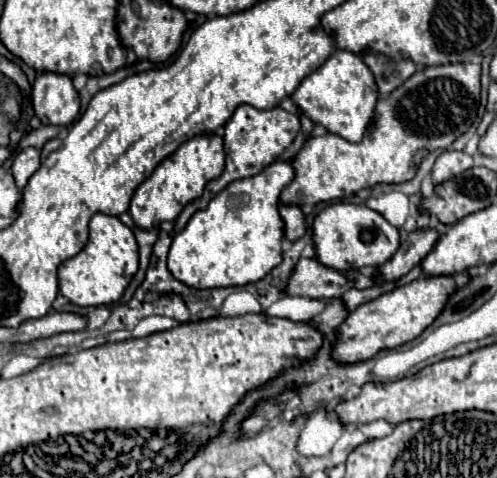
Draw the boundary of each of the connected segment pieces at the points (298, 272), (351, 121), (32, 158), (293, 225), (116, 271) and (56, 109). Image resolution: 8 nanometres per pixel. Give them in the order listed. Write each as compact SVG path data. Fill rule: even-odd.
M300 258L284 286L286 296L300 298L340 298L352 282L338 270L318 264L314 258Z
M336 50L318 70L308 74L298 84L290 100L314 124L324 126L328 132L348 142L360 142L374 116L374 106L378 102L378 86L360 56L348 50Z
M24 148L16 154L14 164L12 164L12 174L16 186L22 190L30 176L40 168L40 150L36 148Z
M280 206L280 218L284 222L284 238L296 242L306 232L304 214L298 206Z
M94 214L90 220L90 238L82 254L64 260L58 266L60 292L78 306L110 306L120 300L124 288L138 270L138 246L134 232L116 216Z
M42 72L32 90L32 104L36 116L42 120L42 124L54 124L54 126L68 126L74 122L74 118L80 112L80 98L76 88L72 86L72 78L66 74L56 74L56 72Z

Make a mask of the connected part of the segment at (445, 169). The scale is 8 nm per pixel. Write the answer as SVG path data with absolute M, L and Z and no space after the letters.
M444 150L432 168L434 184L444 182L444 178L452 178L468 168L472 168L472 156L462 150Z

